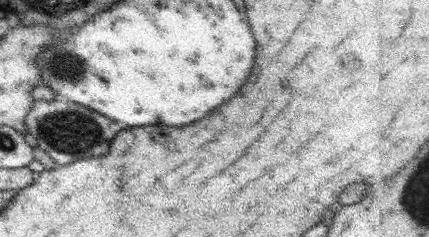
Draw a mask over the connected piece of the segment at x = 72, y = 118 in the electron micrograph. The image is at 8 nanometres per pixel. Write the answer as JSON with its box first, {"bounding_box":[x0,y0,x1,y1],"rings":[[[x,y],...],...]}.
{"bounding_box":[24,97,120,166],"rings":[[[57,97],[49,102],[34,101],[24,118],[24,124],[26,131],[36,138],[36,146],[44,150],[57,166],[69,164],[80,158],[103,156],[109,150],[109,142],[113,136],[120,131],[116,121],[65,97]]]}

